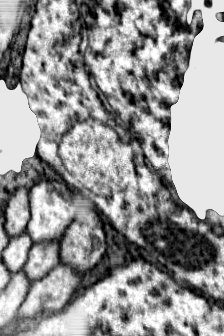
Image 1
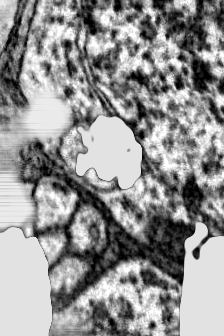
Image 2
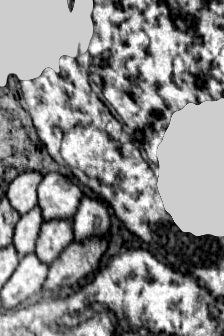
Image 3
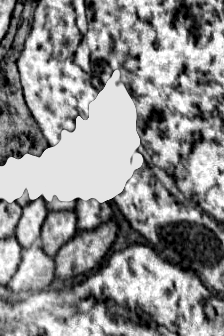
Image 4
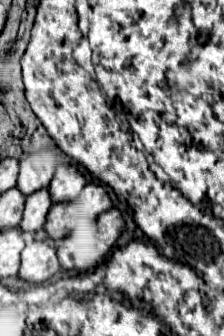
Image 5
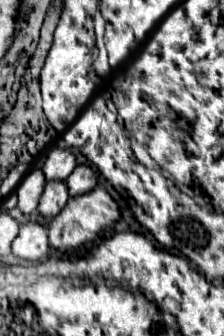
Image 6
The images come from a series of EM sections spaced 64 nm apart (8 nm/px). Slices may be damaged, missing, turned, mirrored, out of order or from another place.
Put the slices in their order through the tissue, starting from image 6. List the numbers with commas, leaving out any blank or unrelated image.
6, 5, 4, 3, 2, 1

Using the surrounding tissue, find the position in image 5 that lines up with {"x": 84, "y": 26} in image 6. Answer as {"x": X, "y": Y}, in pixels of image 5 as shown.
{"x": 69, "y": 11}

